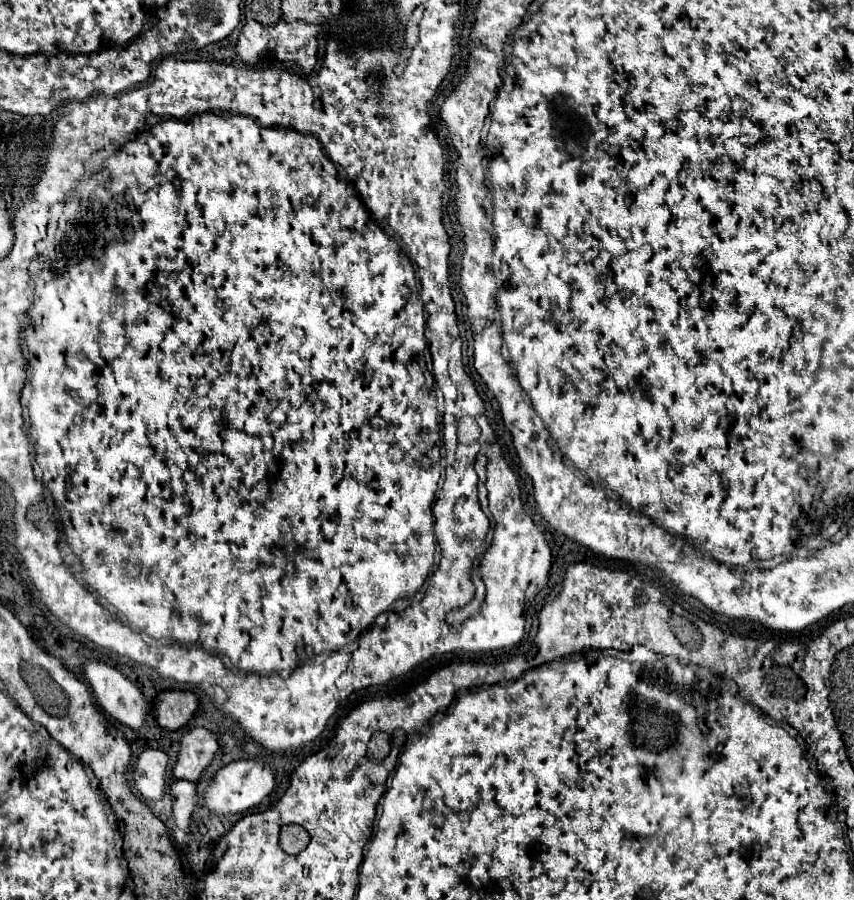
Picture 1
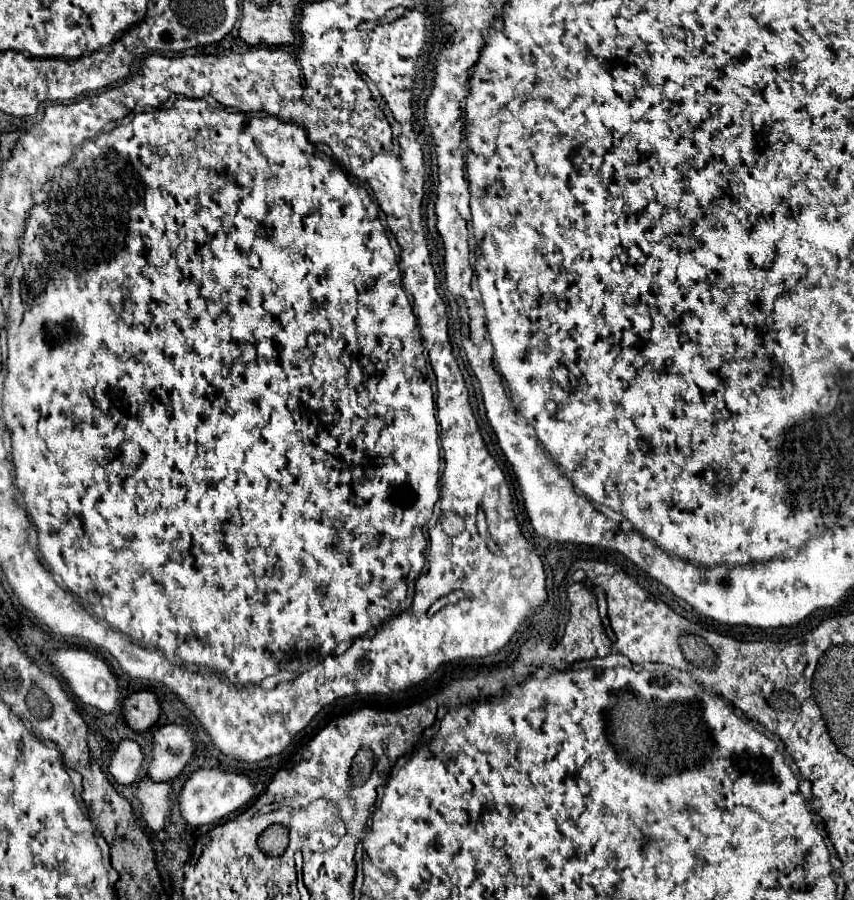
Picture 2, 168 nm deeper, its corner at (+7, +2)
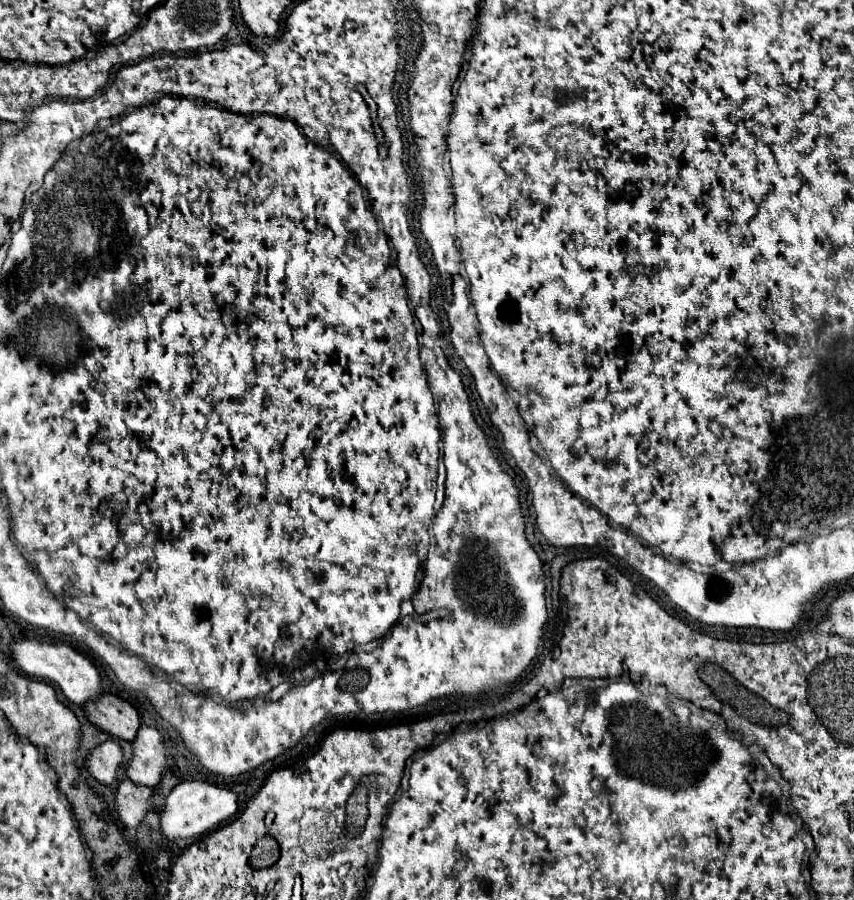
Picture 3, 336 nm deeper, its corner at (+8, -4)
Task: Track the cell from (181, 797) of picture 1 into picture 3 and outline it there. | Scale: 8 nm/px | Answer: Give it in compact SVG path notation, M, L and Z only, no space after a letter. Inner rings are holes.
M124 779L118 785L118 793L116 793L116 809L118 809L120 821L126 827L132 827L132 829L138 827L150 809L150 797L152 797L150 787L136 785L130 779Z

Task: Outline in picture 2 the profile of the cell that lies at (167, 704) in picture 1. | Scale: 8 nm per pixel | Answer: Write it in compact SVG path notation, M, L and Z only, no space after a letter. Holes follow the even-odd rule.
M137 691L123 701L125 723L137 731L147 731L159 717L159 701L151 691Z

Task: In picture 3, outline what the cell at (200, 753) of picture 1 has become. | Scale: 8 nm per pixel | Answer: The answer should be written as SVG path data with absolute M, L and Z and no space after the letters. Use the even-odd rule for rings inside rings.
M142 725L138 729L136 739L132 741L132 747L132 761L126 769L128 779L136 785L156 787L162 779L162 773L168 767L162 733L154 727Z

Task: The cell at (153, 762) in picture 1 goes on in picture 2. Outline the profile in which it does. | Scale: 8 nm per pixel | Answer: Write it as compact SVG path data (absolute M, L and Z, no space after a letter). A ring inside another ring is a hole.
M123 739L111 755L109 773L121 785L135 785L139 781L141 763L143 763L141 747L131 739Z

